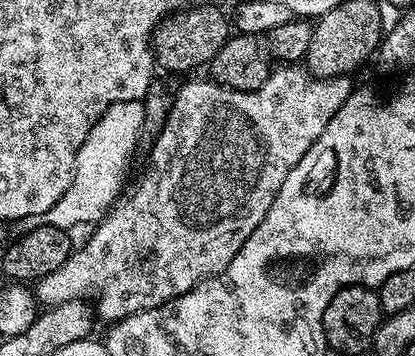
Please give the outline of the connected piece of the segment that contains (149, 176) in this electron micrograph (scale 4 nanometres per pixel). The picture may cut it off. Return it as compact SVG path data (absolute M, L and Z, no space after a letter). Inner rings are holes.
M279 67L272 72L270 79L265 84L257 87L257 91L233 91L229 87L221 87L216 81L210 79L185 82L180 87L179 93L177 89L174 94L171 110L167 113L161 131L154 134L152 141L155 142L151 145L147 166L144 167L139 182L132 187L131 194L128 197L126 194L122 200L111 206L110 213L90 230L91 238L80 249L78 246L72 252L71 257L65 259L65 263L61 263L61 267L57 267L57 271L53 271L53 275L45 275L38 281L33 289L36 298L47 307L63 304L69 300L90 299L98 320L114 323L134 313L157 307L174 297L185 295L185 291L189 291L194 285L204 281L206 277L220 276L223 269L229 267L233 255L237 255L237 251L241 251L245 239L249 239L249 235L253 235L253 231L257 231L261 219L265 219L265 215L269 215L269 207L273 207L273 199L277 195L277 191L281 191L281 183L285 183L285 175L289 175L289 171L293 171L293 167L297 163L301 163L305 151L309 151L309 147L313 143L317 143L321 131L325 131L325 127L329 127L329 119L333 119L333 115L337 115L337 111L341 111L345 101L351 97L353 92L351 80L350 76L313 77L303 67Z

